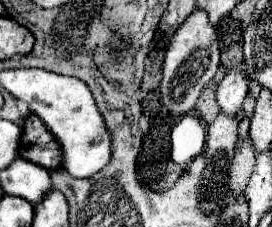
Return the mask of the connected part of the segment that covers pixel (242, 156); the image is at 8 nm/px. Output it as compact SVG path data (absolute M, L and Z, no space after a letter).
M246 138L240 148L236 148L236 156L232 160L232 166L230 166L230 190L234 194L234 198L242 196L246 186L248 186L248 180L252 176L252 170L254 170L254 162L256 162L256 156L254 152L250 152L250 140Z

